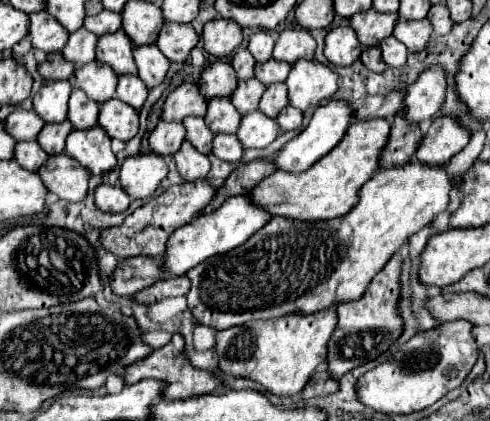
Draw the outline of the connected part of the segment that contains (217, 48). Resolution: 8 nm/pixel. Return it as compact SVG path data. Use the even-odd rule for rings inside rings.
M214 18L208 24L204 24L202 30L204 50L216 58L224 58L234 52L236 46L242 42L242 30L226 18Z

